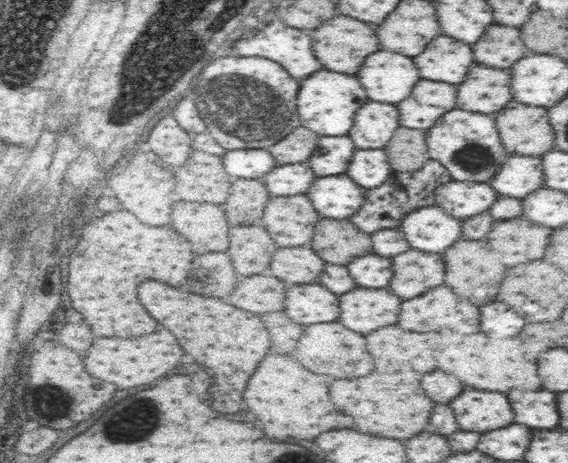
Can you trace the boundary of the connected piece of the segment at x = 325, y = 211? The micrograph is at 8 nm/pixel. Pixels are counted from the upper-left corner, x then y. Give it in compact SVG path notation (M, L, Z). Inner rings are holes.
M339 174L335 177L316 177L307 196L321 217L347 220L363 205L363 189L347 174Z

